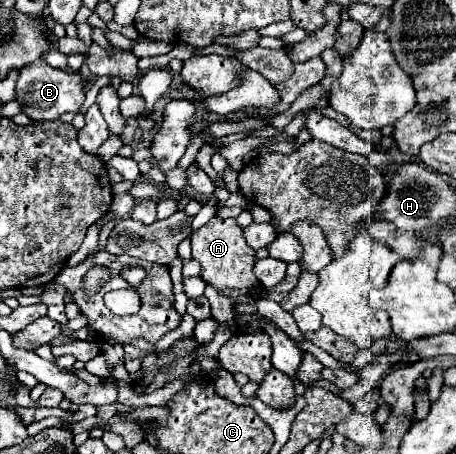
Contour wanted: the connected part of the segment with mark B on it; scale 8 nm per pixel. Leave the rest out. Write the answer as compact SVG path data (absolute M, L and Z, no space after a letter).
M44 60L26 64L20 68L20 78L16 82L16 100L24 104L22 112L30 116L34 122L58 120L64 112L78 112L84 102L82 80L78 74L68 74L64 70L52 68Z

